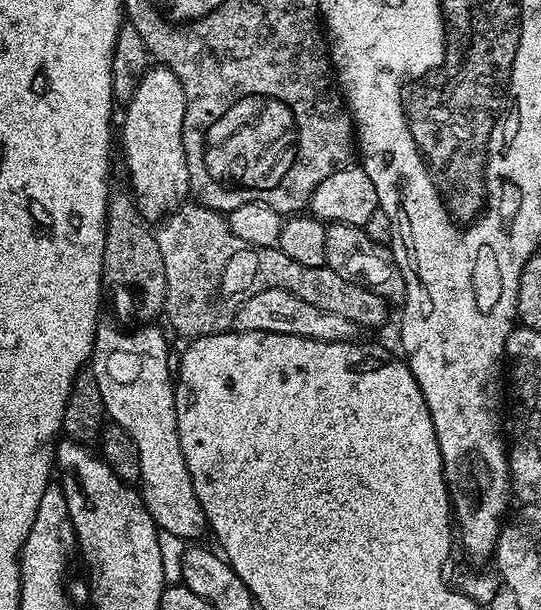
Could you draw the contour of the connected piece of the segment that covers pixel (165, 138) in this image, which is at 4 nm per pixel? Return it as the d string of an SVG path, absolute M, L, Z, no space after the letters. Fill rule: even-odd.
M163 66L149 67L147 74L138 82L138 90L132 100L127 101L124 112L124 164L128 167L128 180L136 198L138 210L149 222L160 222L172 215L189 199L188 167L182 146L182 126L186 114L186 98L182 82Z

